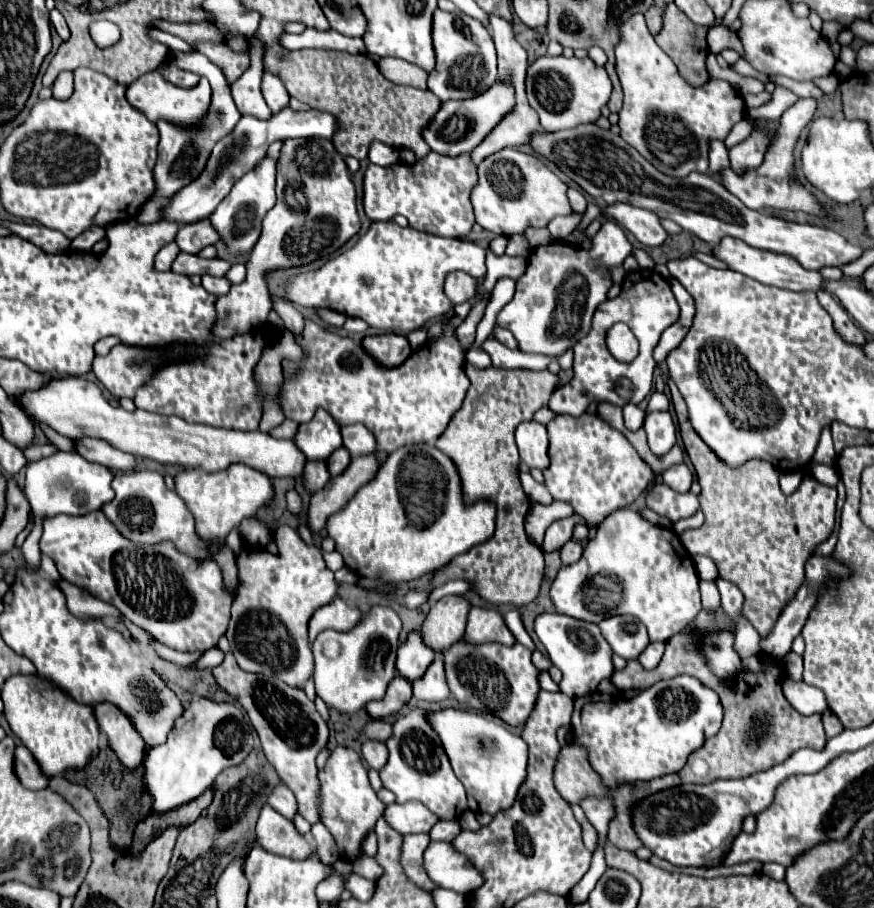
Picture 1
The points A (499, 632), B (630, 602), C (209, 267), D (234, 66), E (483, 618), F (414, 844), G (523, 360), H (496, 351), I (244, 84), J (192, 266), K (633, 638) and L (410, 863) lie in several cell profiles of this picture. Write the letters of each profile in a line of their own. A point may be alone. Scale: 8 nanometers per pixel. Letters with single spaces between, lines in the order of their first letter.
A E
B
C J
D
F L
G H
I
K

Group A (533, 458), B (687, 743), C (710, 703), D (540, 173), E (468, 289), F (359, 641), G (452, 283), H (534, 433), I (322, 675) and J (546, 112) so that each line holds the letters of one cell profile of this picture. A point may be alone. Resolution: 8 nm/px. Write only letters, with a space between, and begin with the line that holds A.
A H
B C
D
E G
F I
J

